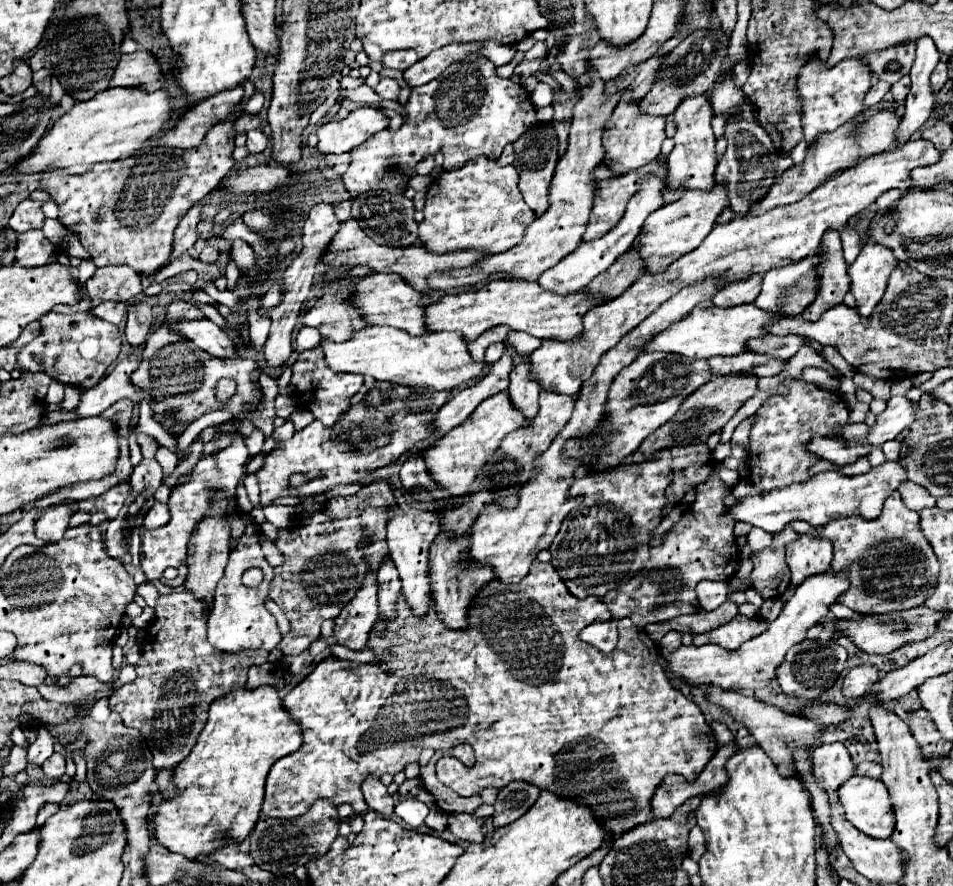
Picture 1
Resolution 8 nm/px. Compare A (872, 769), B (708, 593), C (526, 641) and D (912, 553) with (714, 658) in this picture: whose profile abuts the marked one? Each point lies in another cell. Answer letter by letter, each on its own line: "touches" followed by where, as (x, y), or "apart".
A: apart
B: apart
C: touches (665, 668)
D: touches (848, 579)

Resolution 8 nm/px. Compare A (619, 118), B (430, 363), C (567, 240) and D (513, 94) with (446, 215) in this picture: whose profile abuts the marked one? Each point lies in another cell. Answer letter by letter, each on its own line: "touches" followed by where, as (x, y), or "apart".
A: apart
B: apart
C: touches (513, 245)
D: touches (468, 161)

